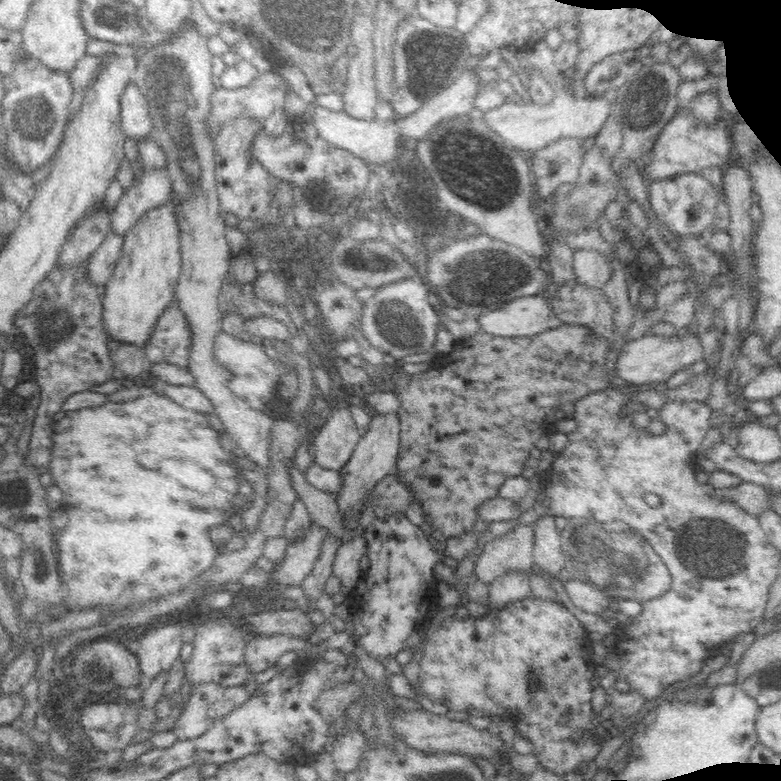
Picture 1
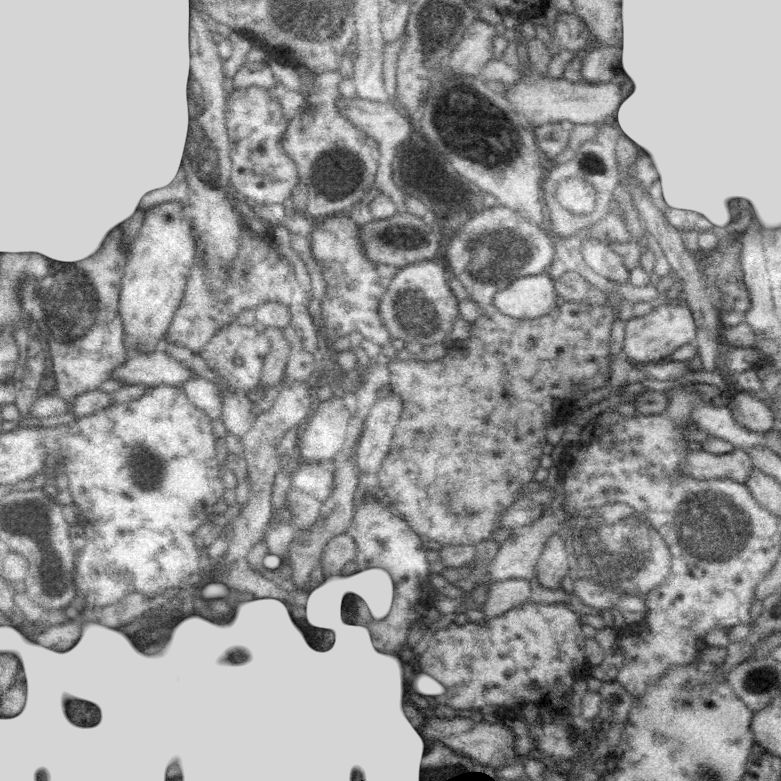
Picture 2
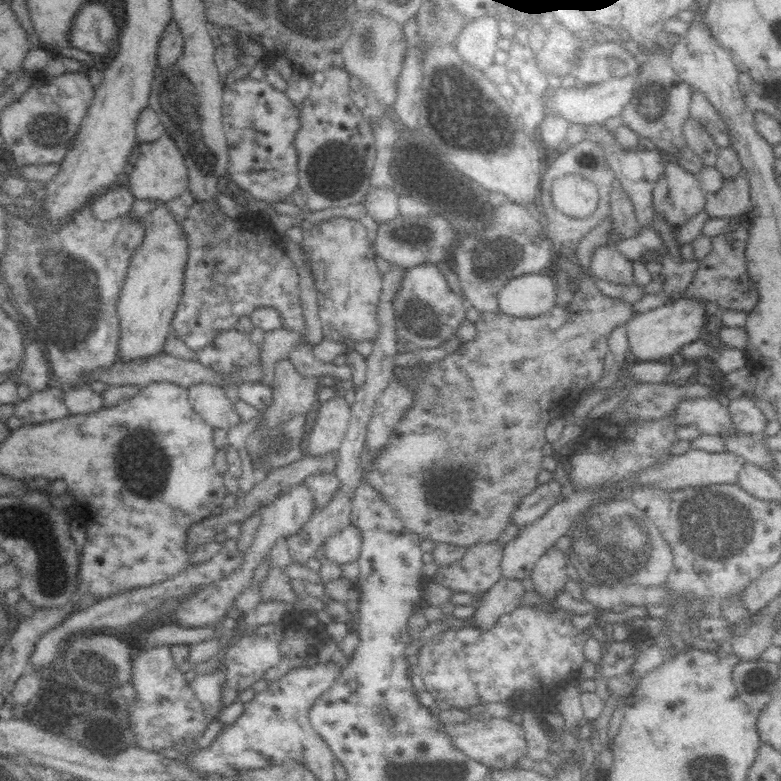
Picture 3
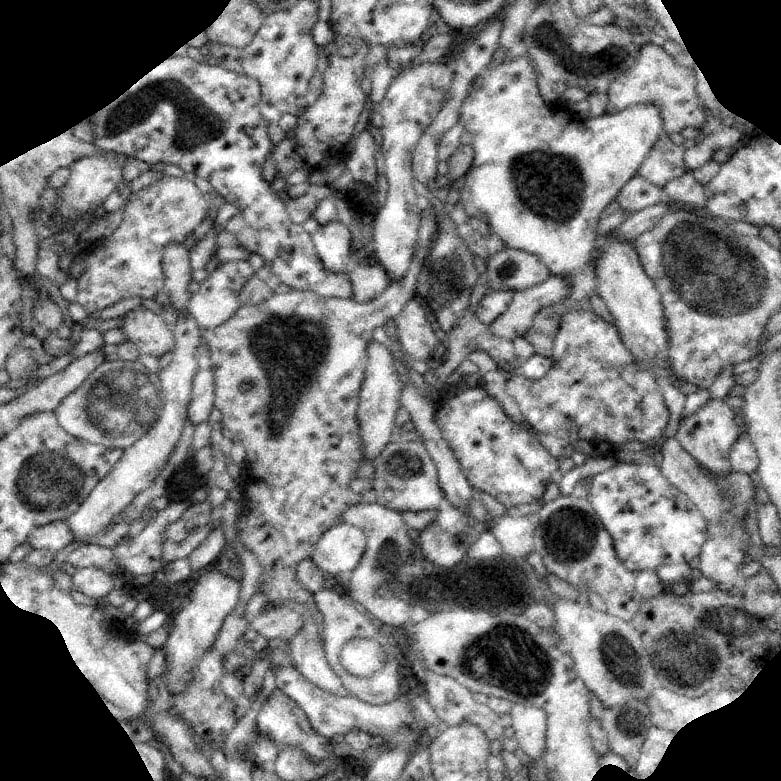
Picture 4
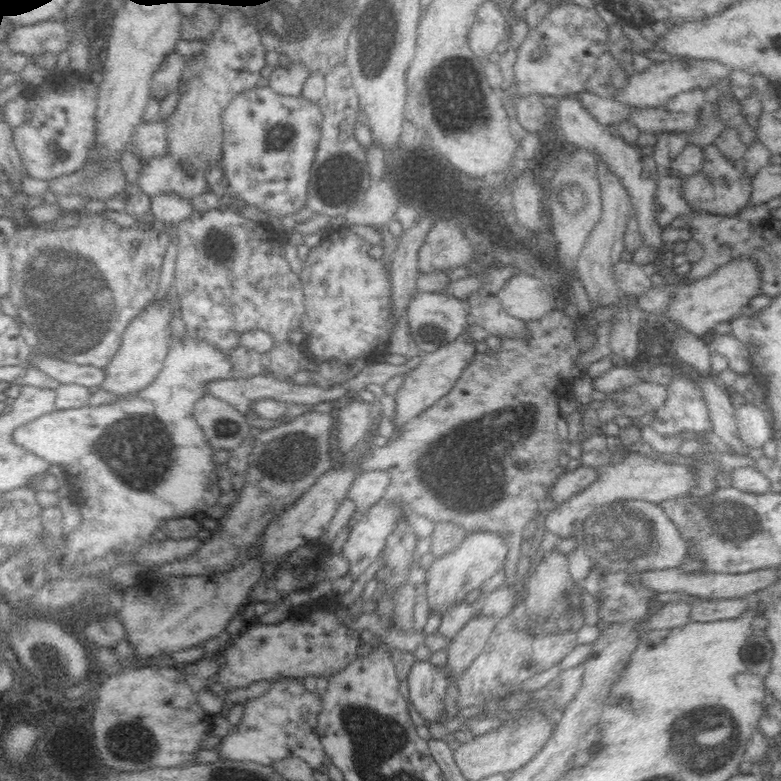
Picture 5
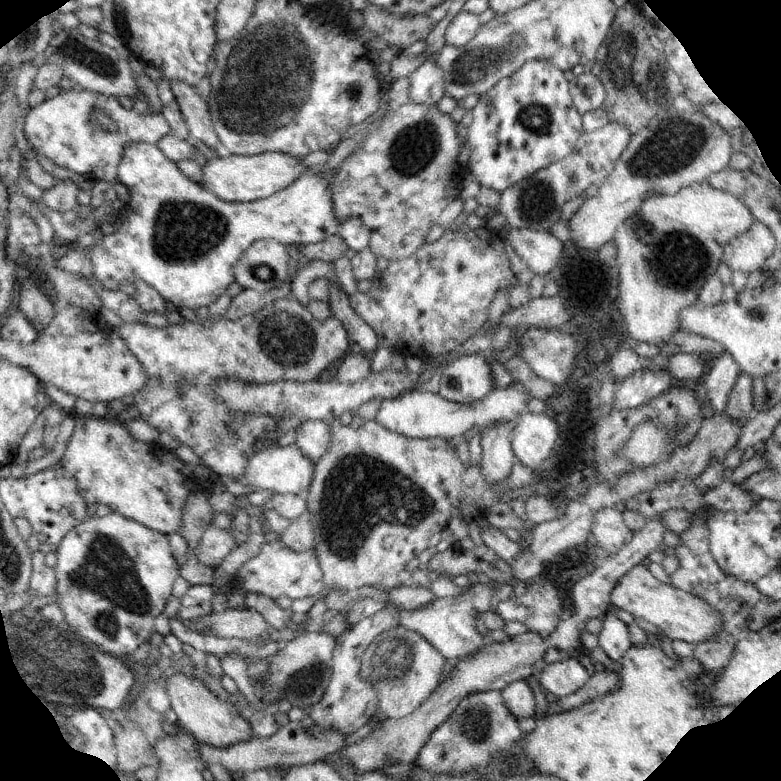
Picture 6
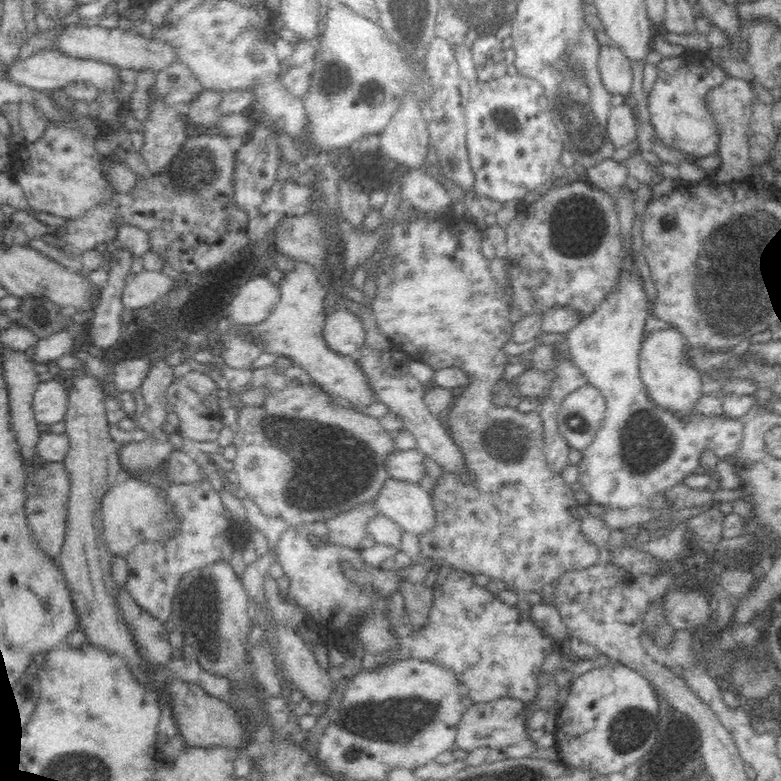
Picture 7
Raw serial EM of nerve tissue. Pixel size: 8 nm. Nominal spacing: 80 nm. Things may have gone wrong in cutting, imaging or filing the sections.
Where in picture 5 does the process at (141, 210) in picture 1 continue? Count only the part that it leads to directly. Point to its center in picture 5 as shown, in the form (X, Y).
(232, 62)

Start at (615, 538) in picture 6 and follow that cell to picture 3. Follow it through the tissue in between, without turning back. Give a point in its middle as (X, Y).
(606, 262)

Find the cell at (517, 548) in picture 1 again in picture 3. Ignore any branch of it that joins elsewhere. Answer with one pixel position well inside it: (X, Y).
(519, 557)

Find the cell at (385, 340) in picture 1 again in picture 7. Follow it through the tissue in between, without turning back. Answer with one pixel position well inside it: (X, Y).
(343, 334)

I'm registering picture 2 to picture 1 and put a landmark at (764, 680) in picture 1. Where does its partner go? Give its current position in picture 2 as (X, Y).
(755, 681)

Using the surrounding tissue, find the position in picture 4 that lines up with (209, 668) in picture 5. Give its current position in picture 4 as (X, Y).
(364, 69)

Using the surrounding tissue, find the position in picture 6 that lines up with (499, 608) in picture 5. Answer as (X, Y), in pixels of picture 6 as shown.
(281, 625)

